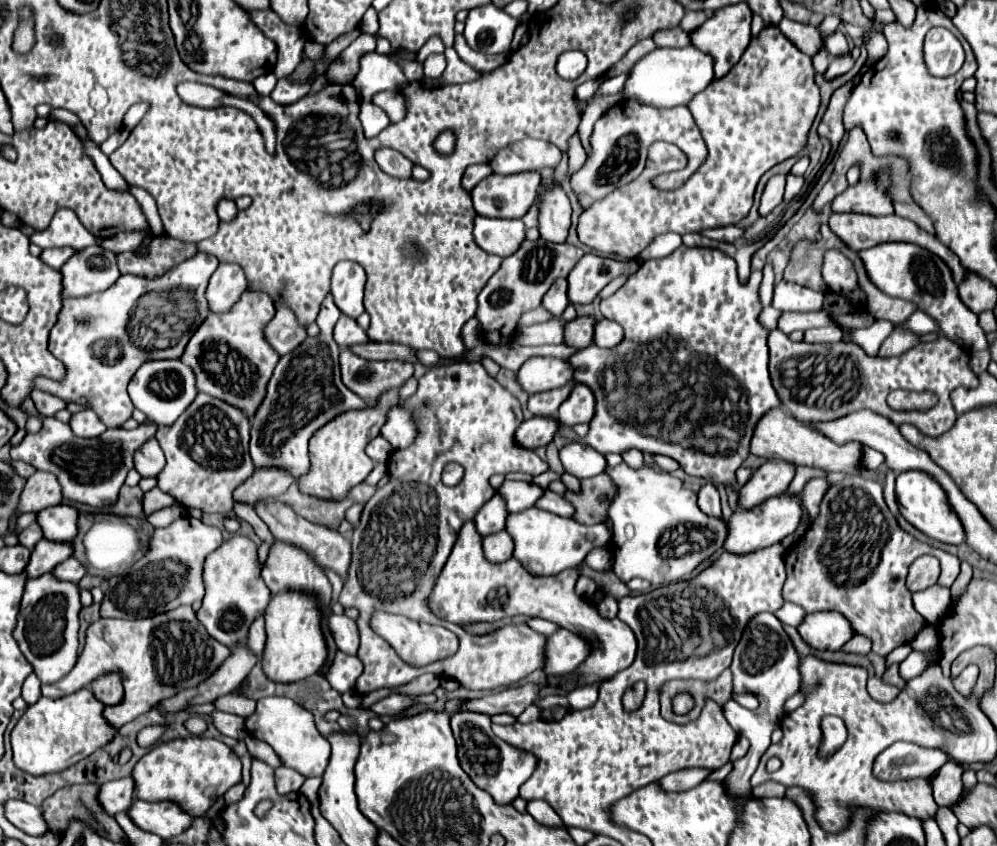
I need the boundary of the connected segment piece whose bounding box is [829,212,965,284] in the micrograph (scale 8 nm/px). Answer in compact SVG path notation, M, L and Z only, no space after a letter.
M835 212L831 218L829 218L829 226L831 230L853 250L865 250L865 248L873 248L877 244L883 244L883 242L911 242L911 244L917 244L921 248L927 248L929 252L937 254L939 258L943 258L951 272L953 272L953 278L955 282L959 284L963 280L963 274L965 274L965 268L961 266L961 262L957 260L957 256L945 248L945 244L941 244L941 240L925 230L921 230L913 220L909 218L901 218L897 214L889 214L889 216L865 216L865 214L853 214L853 212Z

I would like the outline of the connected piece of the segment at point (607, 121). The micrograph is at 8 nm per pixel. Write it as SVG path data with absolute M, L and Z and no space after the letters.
M623 100L609 108L595 124L591 146L593 154L587 158L585 166L571 176L571 186L575 194L579 194L579 202L583 208L593 204L595 200L601 200L609 192L613 192L619 186L629 184L635 180L647 160L649 142L673 142L677 148L681 148L689 160L689 164L681 170L681 182L689 178L701 166L701 162L707 156L705 142L701 138L701 132L689 112L689 108L653 108L649 104L641 104L637 100Z

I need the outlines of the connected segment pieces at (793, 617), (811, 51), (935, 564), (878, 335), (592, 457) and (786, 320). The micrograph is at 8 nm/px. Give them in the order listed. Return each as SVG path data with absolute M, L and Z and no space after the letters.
M785 602L783 608L777 610L779 620L781 620L783 624L789 624L789 626L799 626L799 622L801 622L801 618L803 618L805 614L807 614L807 612L805 612L801 606L791 604L791 602Z
M783 18L779 24L779 30L805 54L815 56L821 48L821 36L815 26L805 26L799 22L793 22L789 18Z
M921 556L917 558L907 576L907 588L909 590L925 590L936 584L940 575L940 563L933 556Z
M875 319L874 323L865 329L848 329L852 341L860 345L869 356L877 356L883 341L893 331L891 322Z
M573 442L559 450L559 458L567 470L567 474L577 476L579 480L601 474L607 468L605 456L597 450L589 448L585 442Z
M817 310L817 312L785 312L779 318L779 330L785 334L791 334L793 330L807 330L807 328L817 328L817 326L833 326L835 322L829 320L827 310Z

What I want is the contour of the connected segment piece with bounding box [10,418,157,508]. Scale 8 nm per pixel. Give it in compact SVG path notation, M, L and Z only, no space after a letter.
M45 418L43 428L37 434L27 434L17 446L10 450L11 460L21 460L33 464L37 470L51 472L59 478L63 486L63 498L71 502L83 502L95 508L111 506L117 500L119 488L125 482L127 472L133 468L133 452L151 436L155 436L155 426L141 424L135 430L111 428L99 438L77 438L69 424L57 418Z

